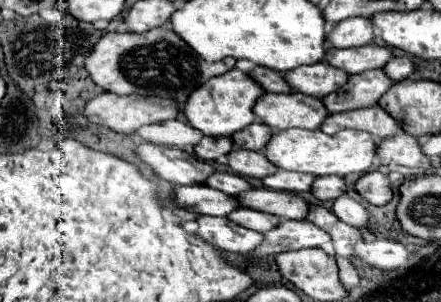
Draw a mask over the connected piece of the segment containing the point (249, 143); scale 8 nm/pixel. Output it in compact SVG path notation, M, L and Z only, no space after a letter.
M251 123L245 129L233 133L231 141L233 141L233 147L241 147L241 149L249 149L249 151L263 151L271 133L273 131L267 125Z

